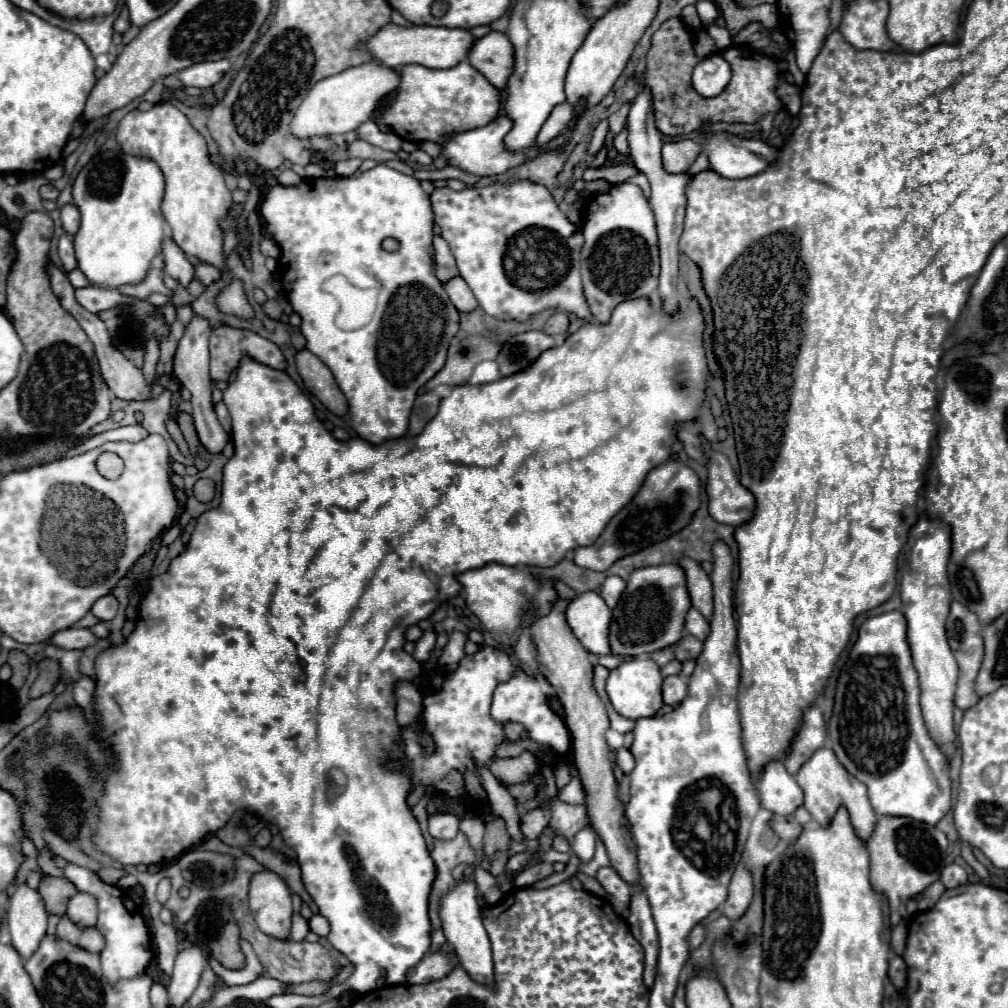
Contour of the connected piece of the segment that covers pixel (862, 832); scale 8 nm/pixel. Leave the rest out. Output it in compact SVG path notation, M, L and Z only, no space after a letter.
M821 748L817 750L811 760L807 760L801 770L797 772L797 782L805 792L805 810L811 814L811 818L827 828L837 812L839 806L845 806L851 818L851 824L857 832L857 836L867 842L867 838L871 838L871 830L875 830L875 822L877 822L877 814L869 804L869 796L867 796L867 786L863 786L863 782L859 782L855 776L851 776L835 758L835 752L829 748Z

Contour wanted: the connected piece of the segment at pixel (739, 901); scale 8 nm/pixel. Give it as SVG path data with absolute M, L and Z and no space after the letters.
M741 862L731 878L729 896L723 904L723 914L729 920L741 918L747 906L751 904L751 898L753 898L753 878L751 878L751 872L745 868L745 862Z

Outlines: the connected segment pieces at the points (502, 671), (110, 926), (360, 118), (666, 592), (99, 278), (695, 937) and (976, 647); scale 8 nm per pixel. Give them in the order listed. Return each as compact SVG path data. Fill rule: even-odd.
M485 646L473 656L465 656L459 664L459 668L453 674L445 676L443 690L433 692L423 698L423 716L421 724L427 734L435 740L435 754L423 758L423 750L419 746L419 738L413 730L403 728L403 742L405 742L405 766L409 768L413 776L413 784L425 784L427 792L431 792L431 784L435 780L441 780L451 770L465 772L465 768L473 770L473 762L469 754L475 758L477 764L489 766L489 760L493 758L495 746L511 740L517 742L525 736L525 730L521 724L497 724L489 716L491 706L491 694L497 688L497 684L509 680L515 672L513 662L509 656L497 648Z
M69 864L65 868L65 878L73 882L79 892L87 892L97 900L99 920L95 928L105 936L105 948L99 954L103 976L109 982L119 982L119 980L127 980L127 978L135 978L143 974L153 960L153 948L151 948L151 936L145 924L145 918L139 914L139 908L131 902L131 898L117 886L105 884L97 874L77 864Z
M367 62L335 76L319 80L303 98L299 110L295 110L289 126L293 138L313 138L313 136L335 136L357 130L367 122L379 102L399 86L399 74L379 62Z
M659 564L635 570L617 604L617 624L611 626L609 640L613 654L651 654L665 646L673 646L683 636L683 624L691 598L687 592L687 578L681 564Z
M103 152L91 158L91 162L77 174L73 184L73 202L81 212L81 226L75 234L75 258L77 268L95 286L119 288L123 284L139 284L151 266L151 260L161 250L165 218L161 214L163 200L163 174L159 166L149 158L135 158L123 152Z
M697 924L697 926L689 932L689 948L695 950L703 940L705 940L705 928L703 928L703 924Z
M959 602L951 604L951 612L947 618L947 638L959 664L955 706L967 710L979 700L973 684L983 660L983 636L979 618Z

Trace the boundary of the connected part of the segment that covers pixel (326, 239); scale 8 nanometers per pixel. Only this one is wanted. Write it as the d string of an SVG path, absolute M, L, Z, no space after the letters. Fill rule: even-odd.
M385 164L349 176L349 178L305 178L299 186L275 184L265 190L261 202L261 216L267 222L269 234L281 248L281 258L277 262L277 280L291 302L293 310L301 316L301 332L307 340L307 350L325 362L333 372L335 382L349 402L349 424L367 442L381 444L385 440L401 438L409 426L409 412L417 398L417 390L431 380L445 364L449 340L459 330L459 312L451 304L447 292L435 276L433 262L433 210L431 200L423 192L419 180L397 172ZM385 238L397 238L401 248L397 252L385 252L381 242ZM333 274L345 274L355 286L379 288L379 304L373 320L355 332L345 332L335 326L335 314L339 312L339 302L321 292L323 280ZM393 280L415 280L395 294L381 294L389 290Z

